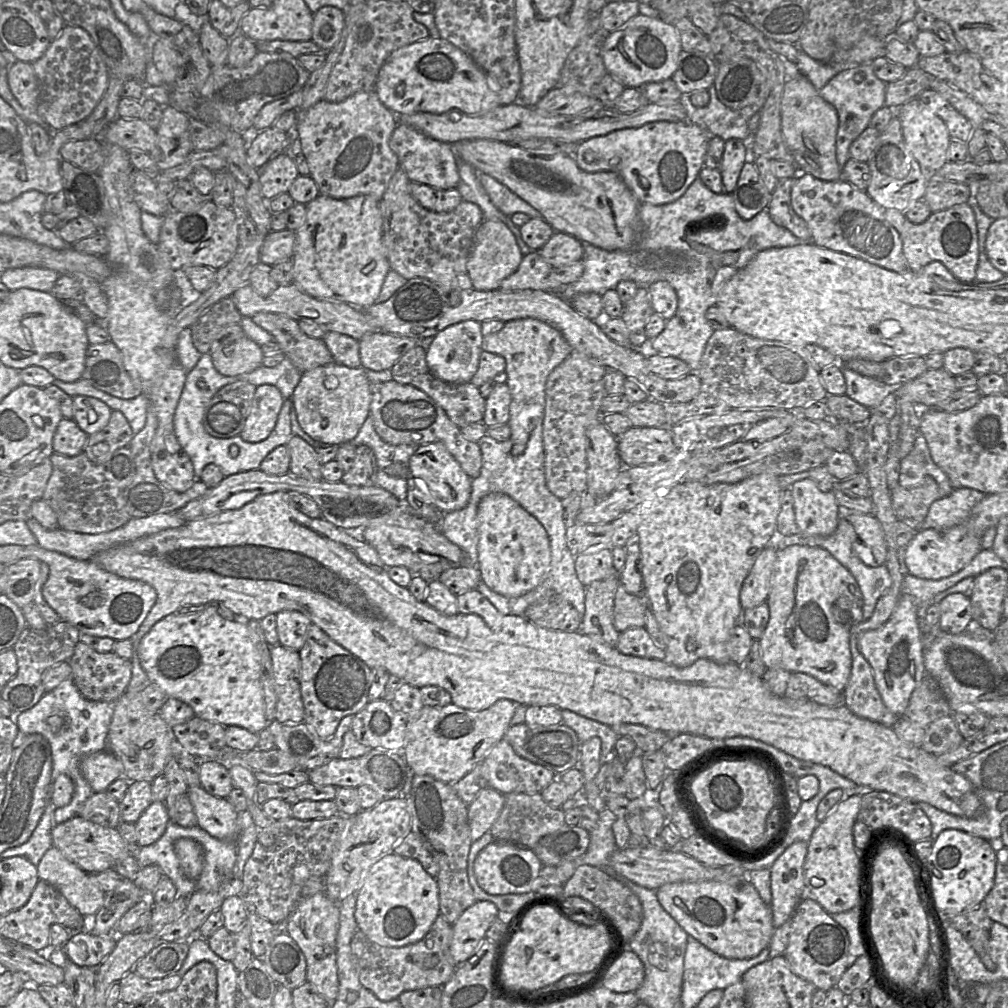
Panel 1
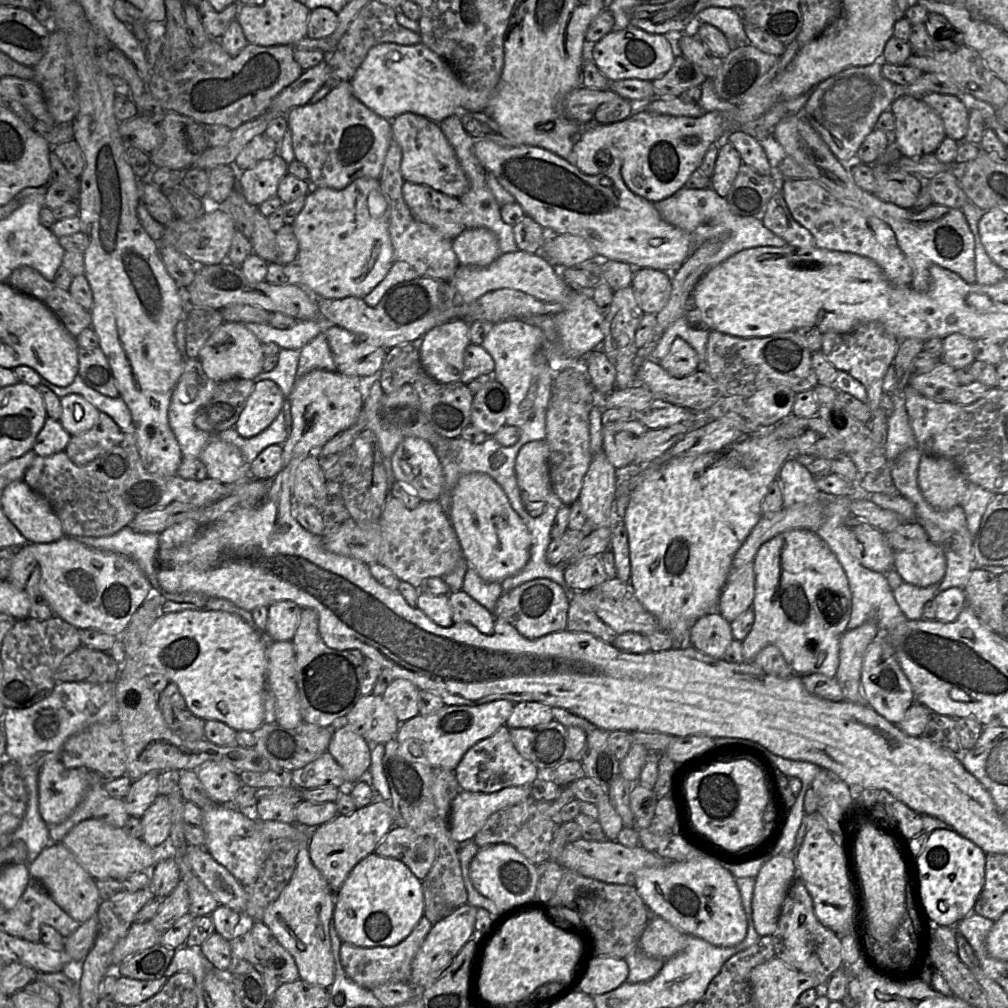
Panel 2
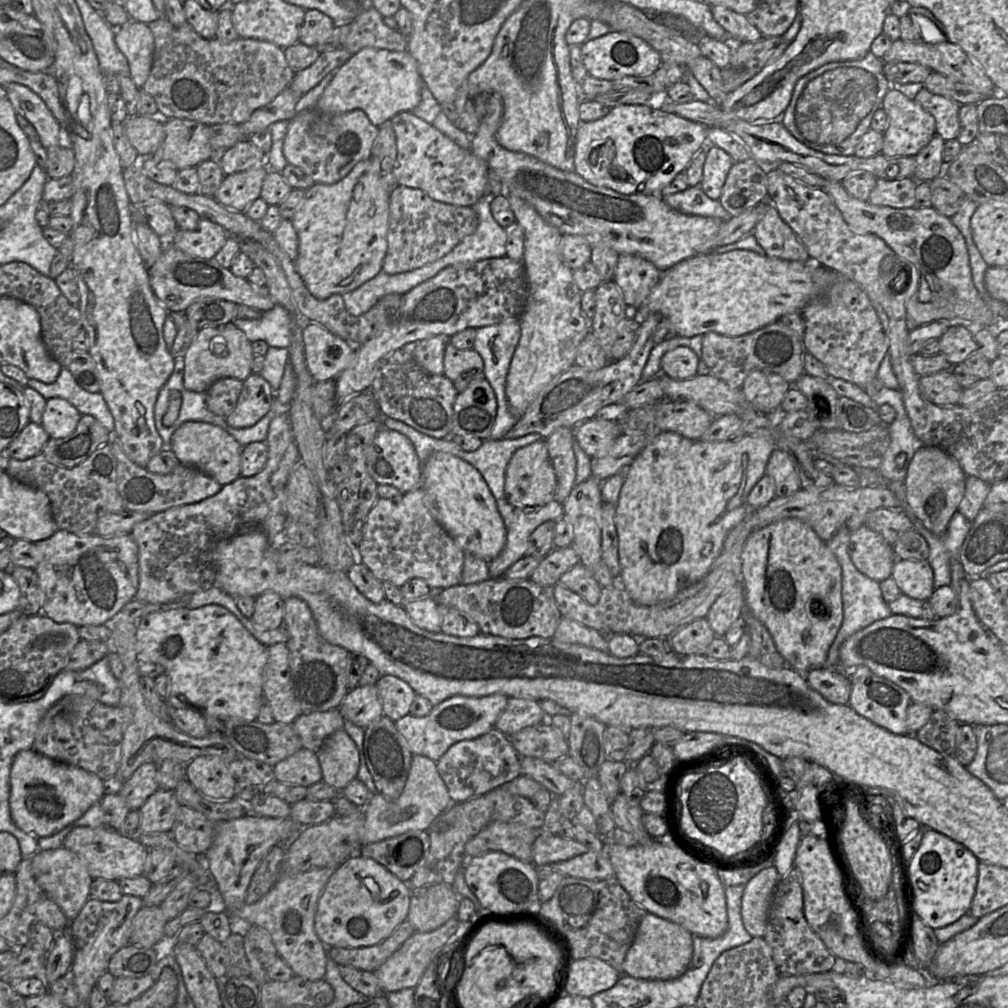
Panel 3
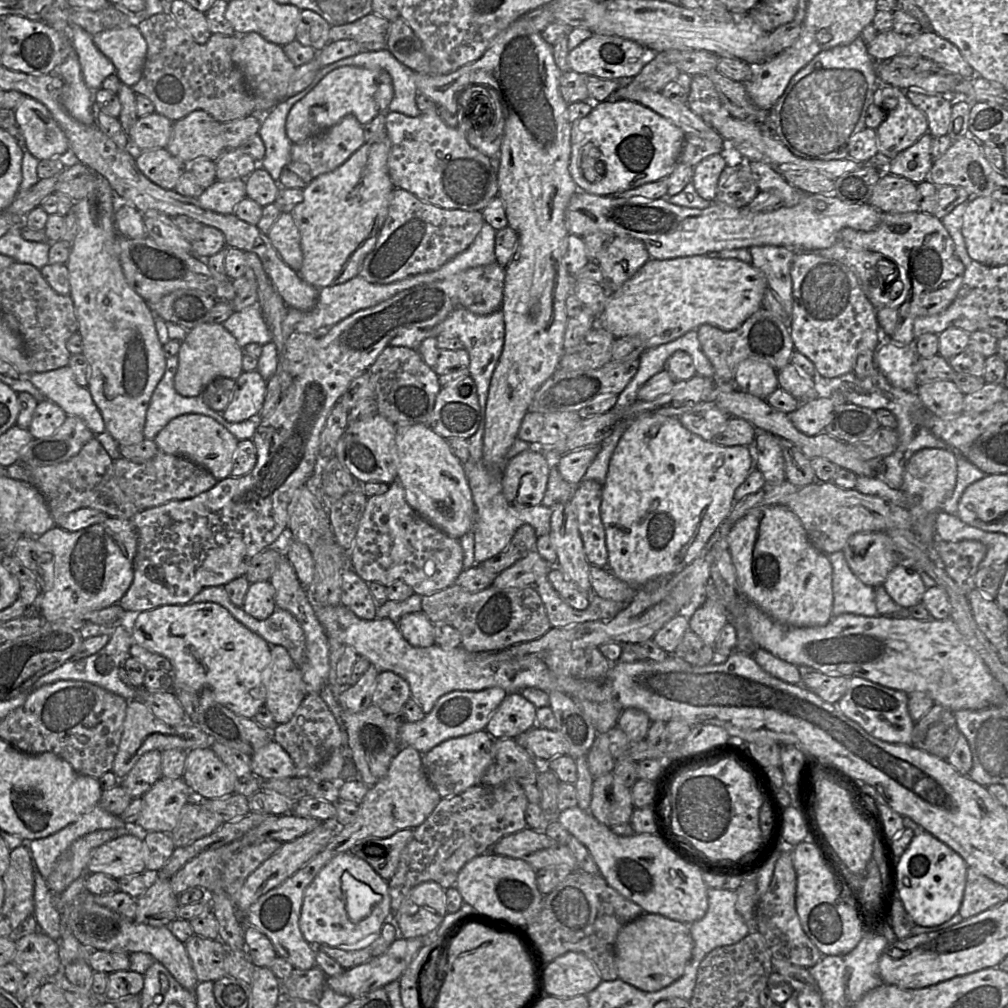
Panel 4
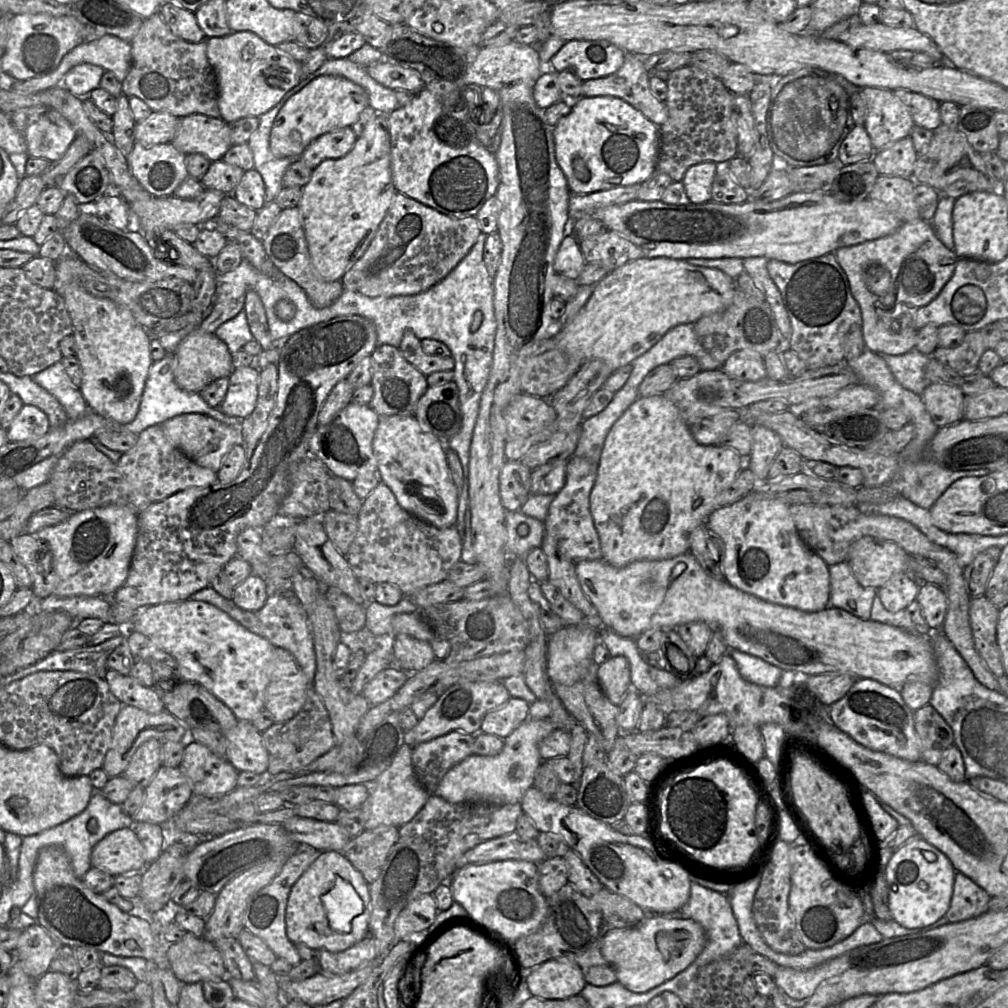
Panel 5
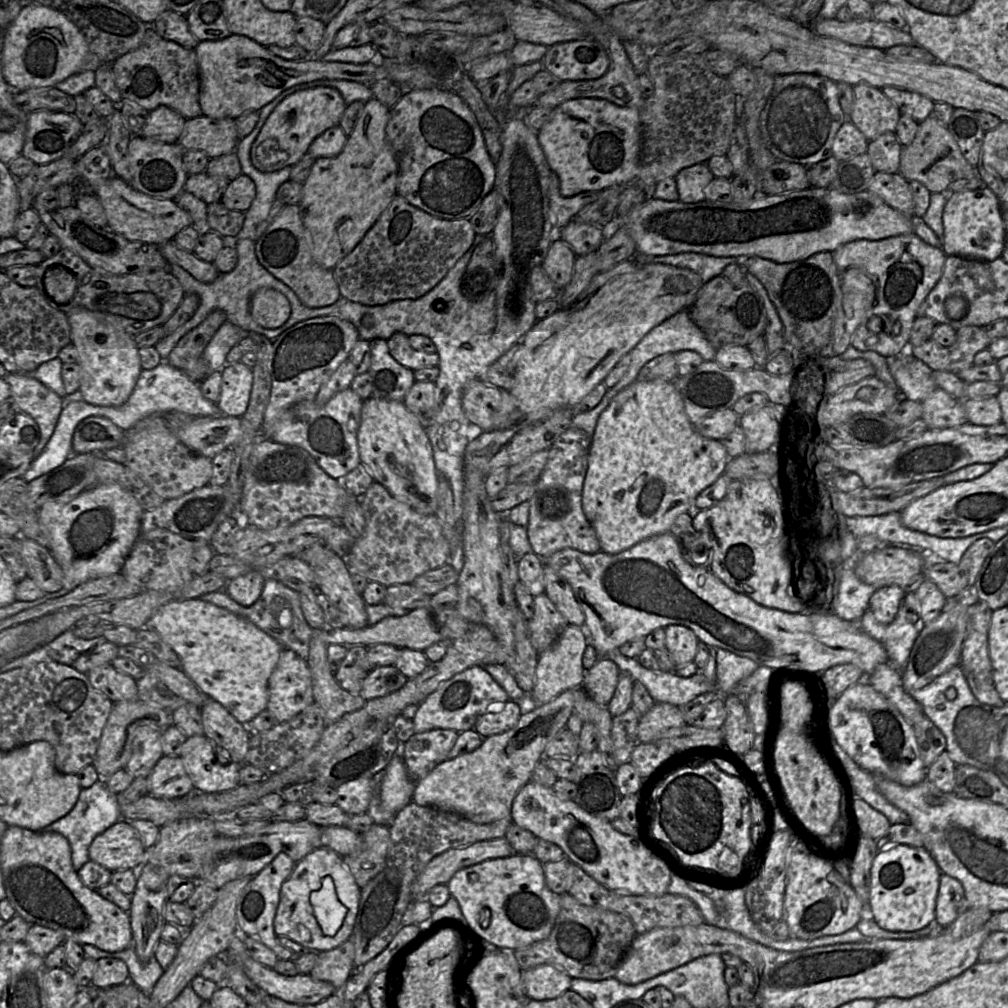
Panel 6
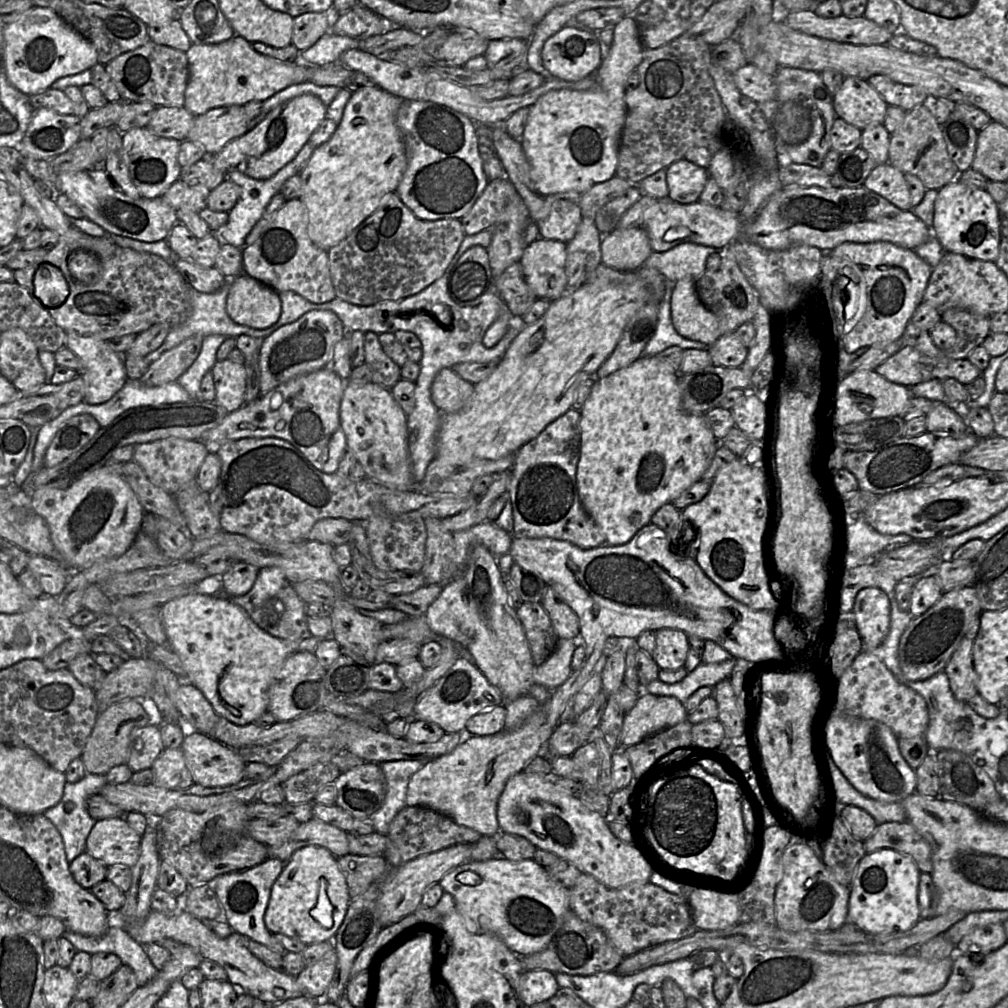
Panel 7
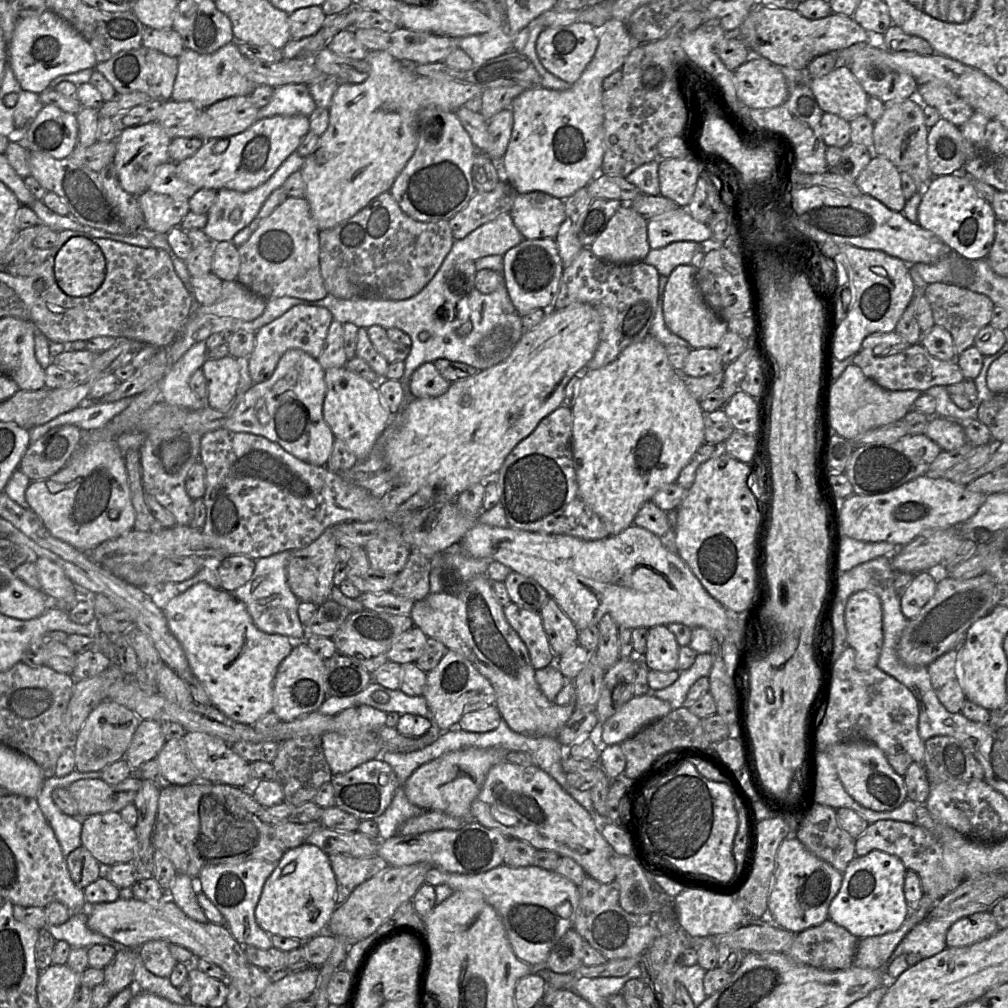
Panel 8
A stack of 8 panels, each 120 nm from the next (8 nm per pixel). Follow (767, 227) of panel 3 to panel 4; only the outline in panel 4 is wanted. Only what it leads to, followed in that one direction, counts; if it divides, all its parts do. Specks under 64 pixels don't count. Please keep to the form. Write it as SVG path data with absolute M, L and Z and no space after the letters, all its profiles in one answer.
M774 245L752 246L748 249L752 256L751 265L763 273L767 287L779 297L791 324L792 280L790 269L796 251Z

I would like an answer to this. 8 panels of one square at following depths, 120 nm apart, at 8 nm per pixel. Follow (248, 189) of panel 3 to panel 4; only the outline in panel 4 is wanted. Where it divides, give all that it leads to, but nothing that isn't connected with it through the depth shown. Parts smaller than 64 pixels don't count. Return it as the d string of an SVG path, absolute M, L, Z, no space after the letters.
M245 179L216 181L197 197L199 205L221 214L232 214L236 205L246 197Z

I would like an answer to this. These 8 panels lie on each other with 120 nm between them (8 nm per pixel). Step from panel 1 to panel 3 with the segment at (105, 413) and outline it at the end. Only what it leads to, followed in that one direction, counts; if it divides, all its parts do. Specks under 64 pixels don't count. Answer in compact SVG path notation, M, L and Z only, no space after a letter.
M50 398L43 412L41 426L50 438L65 438L75 431L81 416L67 400Z

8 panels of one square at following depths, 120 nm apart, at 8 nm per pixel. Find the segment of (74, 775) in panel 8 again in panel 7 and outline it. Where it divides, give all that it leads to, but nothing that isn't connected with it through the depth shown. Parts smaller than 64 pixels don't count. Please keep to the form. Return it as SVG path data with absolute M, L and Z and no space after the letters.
M87 773L80 781L75 783L66 782L62 799L55 806L47 809L43 815L50 820L60 832L68 863L70 864L77 856L86 851L87 837L96 823L87 811L87 799L99 794L101 789L108 783L105 775Z

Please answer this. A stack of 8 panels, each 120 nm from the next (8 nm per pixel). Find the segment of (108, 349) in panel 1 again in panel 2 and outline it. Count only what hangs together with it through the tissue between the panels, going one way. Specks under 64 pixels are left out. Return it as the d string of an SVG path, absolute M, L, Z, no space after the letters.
M100 347L79 348L78 363L78 375L88 387L108 397L119 397L112 369Z

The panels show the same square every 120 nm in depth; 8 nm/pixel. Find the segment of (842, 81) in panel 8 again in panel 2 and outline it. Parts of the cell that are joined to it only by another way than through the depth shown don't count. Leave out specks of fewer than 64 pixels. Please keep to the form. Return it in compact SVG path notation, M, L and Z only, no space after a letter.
M900 94L889 110L895 120L891 138L904 157L933 154L946 138L940 116L921 99Z

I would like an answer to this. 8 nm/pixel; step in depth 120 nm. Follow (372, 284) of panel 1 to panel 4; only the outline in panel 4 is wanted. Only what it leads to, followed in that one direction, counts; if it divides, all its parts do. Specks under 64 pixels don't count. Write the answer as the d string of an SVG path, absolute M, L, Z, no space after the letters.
M387 134L372 138L342 165L314 178L303 189L302 202L290 214L301 237L303 263L299 274L310 286L320 289L351 280L374 249L395 190L388 174L390 151Z

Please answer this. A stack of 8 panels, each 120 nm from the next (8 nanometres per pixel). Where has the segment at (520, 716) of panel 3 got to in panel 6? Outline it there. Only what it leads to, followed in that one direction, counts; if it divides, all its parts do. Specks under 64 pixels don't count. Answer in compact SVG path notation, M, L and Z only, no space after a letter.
M513 700L499 704L502 710L488 711L480 715L474 730L483 737L500 734L513 728L522 715L520 704Z

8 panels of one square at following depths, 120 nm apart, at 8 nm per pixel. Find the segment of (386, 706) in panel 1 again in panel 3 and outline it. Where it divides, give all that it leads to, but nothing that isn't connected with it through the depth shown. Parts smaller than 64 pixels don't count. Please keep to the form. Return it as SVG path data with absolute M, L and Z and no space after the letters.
M359 685L348 691L338 710L344 720L366 728L383 716L383 707L375 685Z

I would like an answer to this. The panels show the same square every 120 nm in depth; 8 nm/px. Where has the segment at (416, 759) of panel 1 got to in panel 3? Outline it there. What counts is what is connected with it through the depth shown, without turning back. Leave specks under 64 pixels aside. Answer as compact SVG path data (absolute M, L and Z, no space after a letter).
M492 694L482 697L453 696L424 717L406 715L395 721L396 730L404 737L409 750L437 762L454 743L475 739L489 732L507 705L508 697Z

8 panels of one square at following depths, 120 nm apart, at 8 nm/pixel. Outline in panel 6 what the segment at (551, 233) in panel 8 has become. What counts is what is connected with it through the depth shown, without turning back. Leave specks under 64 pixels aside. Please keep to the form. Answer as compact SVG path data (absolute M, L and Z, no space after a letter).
M572 219L561 228L560 240L566 242L576 256L595 252L605 240L606 228L597 228Z

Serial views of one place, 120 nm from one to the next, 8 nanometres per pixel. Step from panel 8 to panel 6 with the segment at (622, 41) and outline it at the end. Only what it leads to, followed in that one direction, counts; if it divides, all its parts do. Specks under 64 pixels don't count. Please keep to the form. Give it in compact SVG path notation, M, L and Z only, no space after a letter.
M600 98L571 99L554 107L548 120L536 133L550 169L558 176L559 193L563 197L572 197L585 191L602 191L605 188L617 185L626 186L637 179L640 154L640 118L637 108L622 107Z

